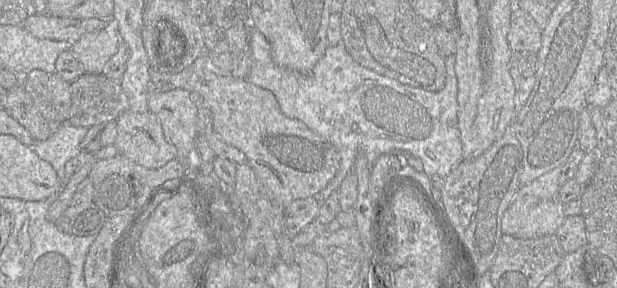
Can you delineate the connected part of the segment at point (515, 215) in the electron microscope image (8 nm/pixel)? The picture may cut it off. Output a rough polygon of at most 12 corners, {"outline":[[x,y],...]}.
{"outline":[[561,167],[520,187],[503,213],[503,234],[534,239],[566,218]]}

